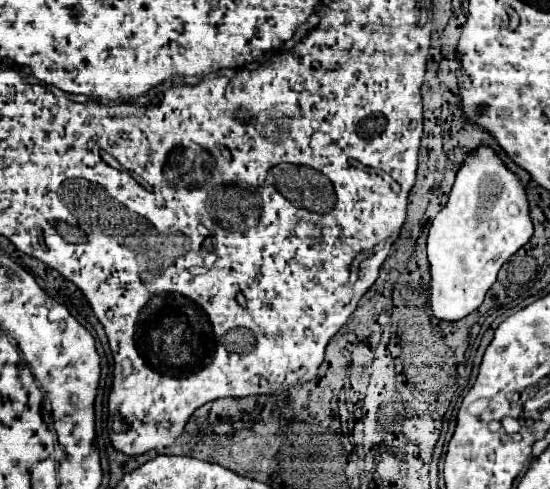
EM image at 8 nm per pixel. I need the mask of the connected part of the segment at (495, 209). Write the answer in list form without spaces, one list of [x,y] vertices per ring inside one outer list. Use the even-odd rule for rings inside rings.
[[[487,144],[465,154],[445,208],[435,216],[427,238],[431,266],[429,304],[441,320],[461,320],[483,302],[499,268],[533,236],[527,190],[501,156]]]

